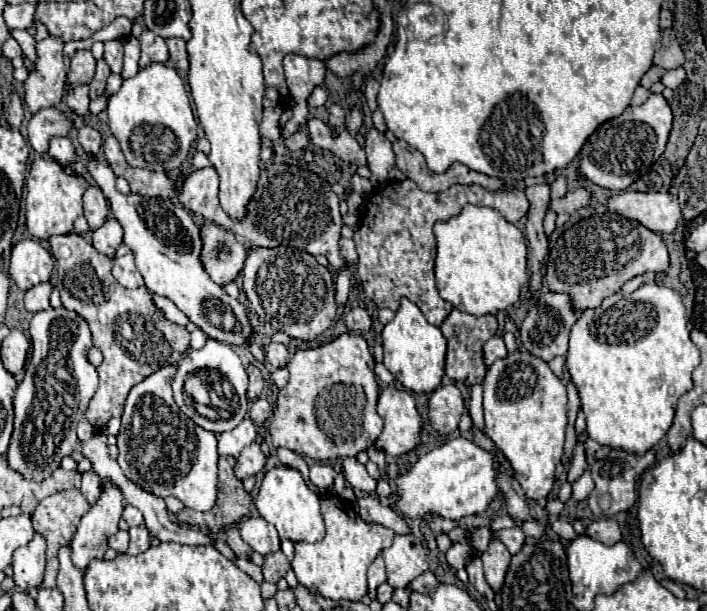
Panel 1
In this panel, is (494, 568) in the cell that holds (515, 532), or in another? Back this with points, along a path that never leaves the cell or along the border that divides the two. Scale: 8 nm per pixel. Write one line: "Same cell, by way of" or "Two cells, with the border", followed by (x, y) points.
Two cells, with the border (491, 540), (501, 541), (501, 543), (503, 543), (503, 545), (507, 547), (507, 549), (511, 552), (512, 556)

